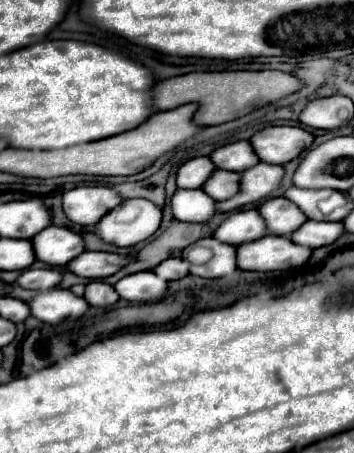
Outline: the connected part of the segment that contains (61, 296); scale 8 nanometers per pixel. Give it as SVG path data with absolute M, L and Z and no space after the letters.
M50 288L40 292L30 302L30 312L42 322L60 324L64 320L76 322L88 310L88 302L72 294L72 290L64 288Z

